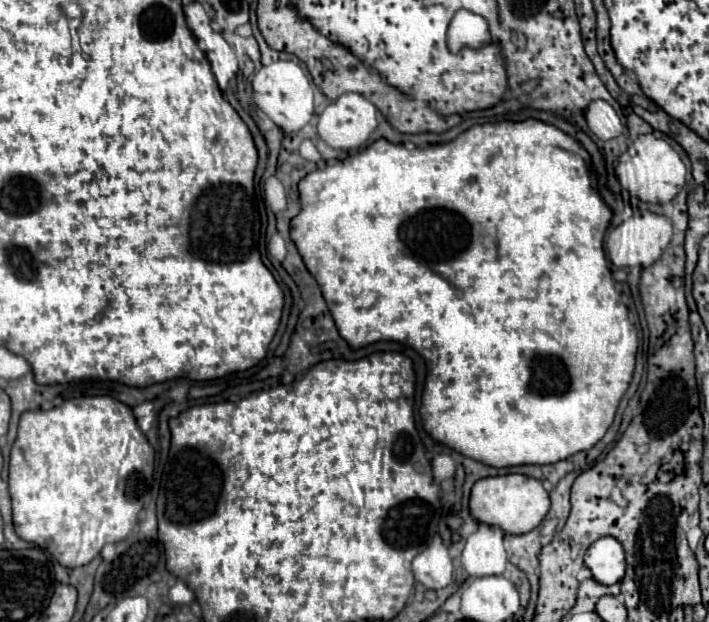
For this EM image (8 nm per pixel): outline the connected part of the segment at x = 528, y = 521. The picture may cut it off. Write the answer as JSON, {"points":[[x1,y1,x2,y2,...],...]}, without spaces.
{"points":[[499,475,479,479,471,489,471,515,487,525,497,525,507,535,523,535,533,531,549,511,549,495,539,479,527,475]]}

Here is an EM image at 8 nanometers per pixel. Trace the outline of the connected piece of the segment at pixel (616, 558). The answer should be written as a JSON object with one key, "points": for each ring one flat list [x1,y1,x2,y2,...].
{"points":[[615,537,597,539,585,553,585,567,601,585,619,583,625,575,623,545]]}

